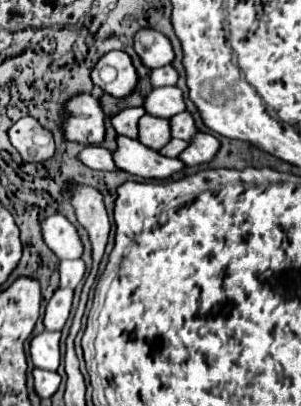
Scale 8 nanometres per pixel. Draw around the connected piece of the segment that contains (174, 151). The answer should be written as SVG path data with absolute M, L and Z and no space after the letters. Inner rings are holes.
M173 138L167 146L163 146L159 152L163 154L163 156L171 156L171 158L177 158L185 148L189 146L189 142L185 142L185 140L179 140L179 138Z

